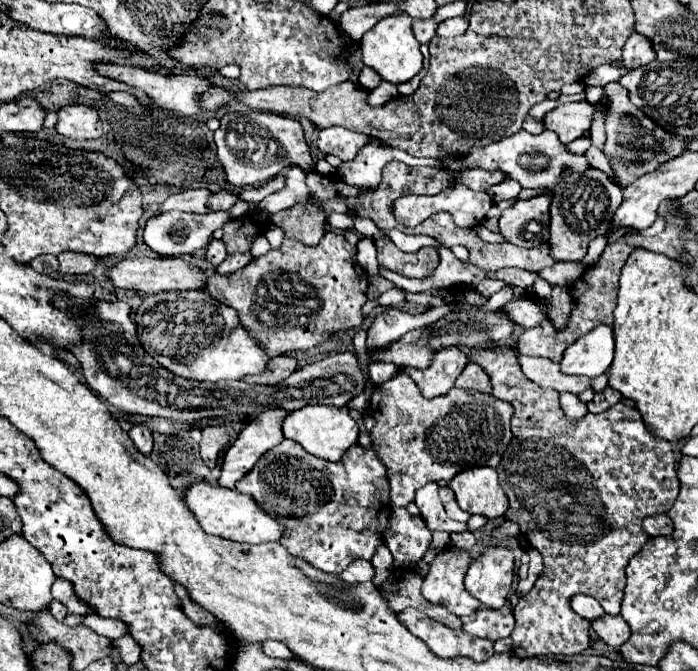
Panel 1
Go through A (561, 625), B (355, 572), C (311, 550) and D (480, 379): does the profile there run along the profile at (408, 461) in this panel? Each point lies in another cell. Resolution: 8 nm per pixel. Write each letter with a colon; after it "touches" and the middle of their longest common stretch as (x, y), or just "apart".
A: touches (510, 424)
B: apart
C: touches (387, 472)
D: touches (472, 390)

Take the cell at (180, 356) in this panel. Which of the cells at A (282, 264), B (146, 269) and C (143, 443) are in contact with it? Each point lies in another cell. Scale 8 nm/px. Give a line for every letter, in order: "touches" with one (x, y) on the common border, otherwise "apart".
A: touches (240, 322)
B: touches (174, 290)
C: apart

